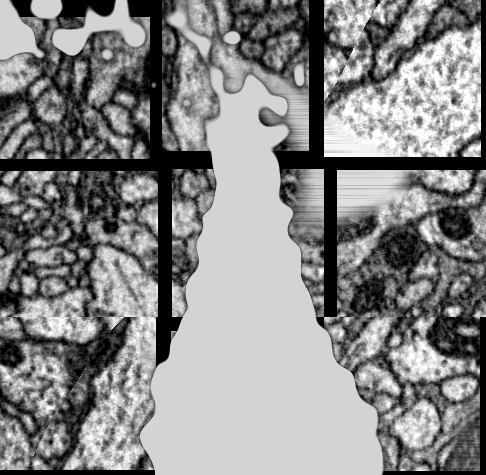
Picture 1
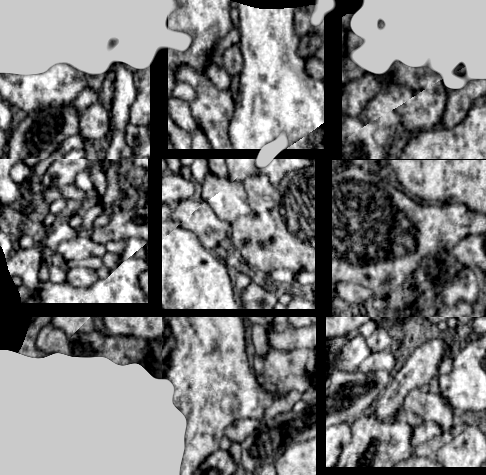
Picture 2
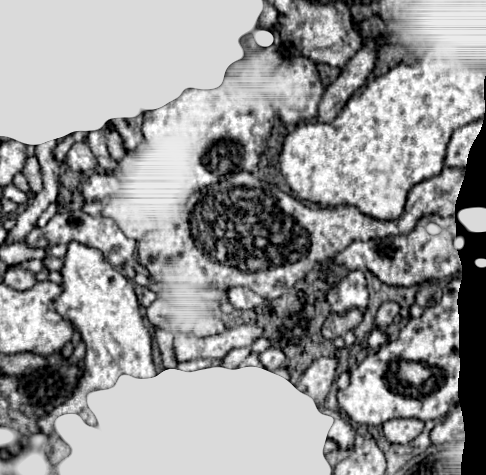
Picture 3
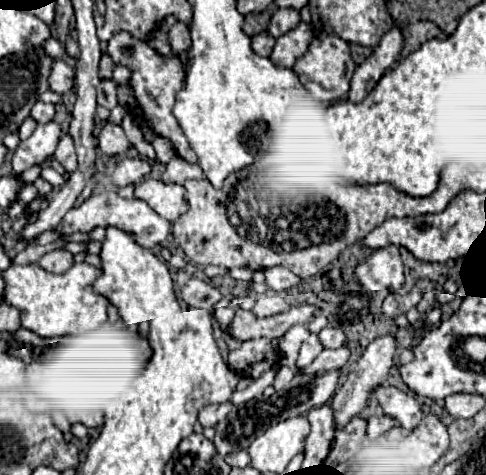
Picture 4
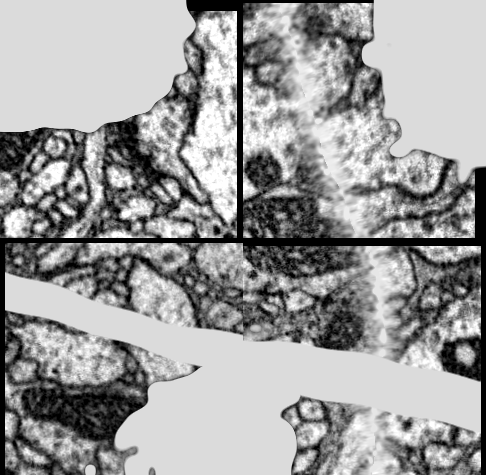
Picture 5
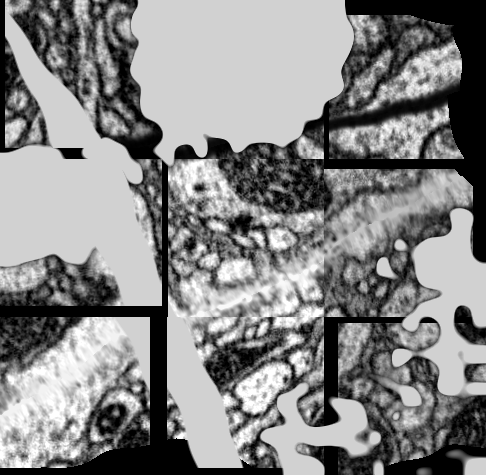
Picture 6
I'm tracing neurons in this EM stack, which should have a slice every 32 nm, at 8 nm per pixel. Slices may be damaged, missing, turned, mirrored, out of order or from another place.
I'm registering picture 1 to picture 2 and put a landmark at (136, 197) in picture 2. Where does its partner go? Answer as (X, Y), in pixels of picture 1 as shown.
(105, 205)

